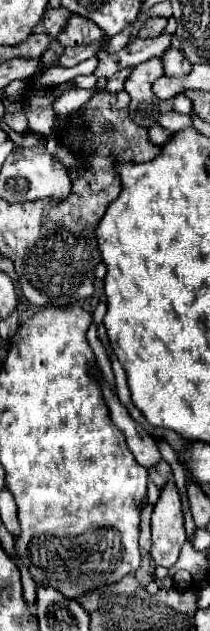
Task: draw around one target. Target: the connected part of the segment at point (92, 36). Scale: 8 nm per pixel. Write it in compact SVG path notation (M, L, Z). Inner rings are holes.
M72 16L66 28L58 34L62 46L90 46L94 42L100 42L102 38L104 32L92 20L86 20L82 16Z

